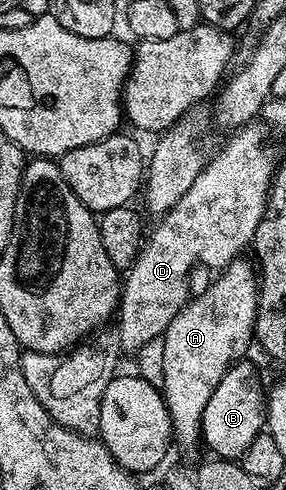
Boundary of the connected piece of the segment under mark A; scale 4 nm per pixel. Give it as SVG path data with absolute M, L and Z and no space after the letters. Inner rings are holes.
M244 257L233 259L197 299L196 296L189 298L188 304L178 312L174 321L170 321L162 336L163 369L165 369L162 394L170 413L173 440L184 447L192 447L196 442L197 444L201 442L203 410L206 409L207 401L213 396L214 389L218 387L223 375L233 364L239 363L248 355L248 346L253 346L260 285L257 268L251 262L249 263L244 260Z

